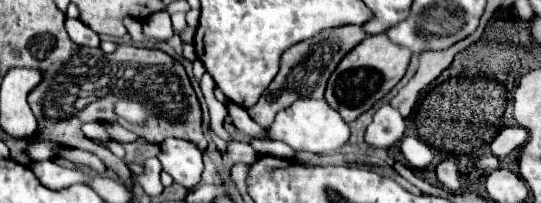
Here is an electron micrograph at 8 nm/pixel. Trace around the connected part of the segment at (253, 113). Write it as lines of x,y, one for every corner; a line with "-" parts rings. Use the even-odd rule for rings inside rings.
343,26
343,28
335,28
335,30
321,32
321,34
313,36
313,38
309,38
309,40
303,40
303,42
287,48
283,52
283,56
281,56
279,74
269,84
269,88
263,92
263,96
259,98
259,104
255,104
253,108
249,108
249,116
255,122
259,122
261,126
269,126
273,122
275,114
279,110
285,110
295,100
299,100
299,98
323,98
325,84
327,84
331,72
341,62
341,58
355,44
359,44
363,38
365,38
365,34
361,32
359,26
-
275,100
277,100
279,106
275,104

